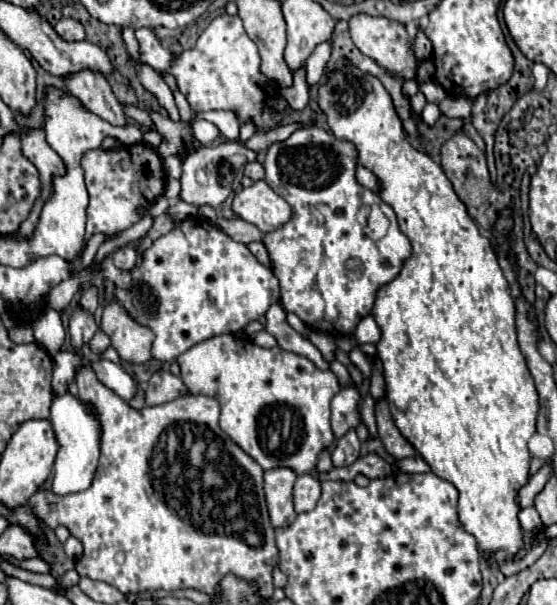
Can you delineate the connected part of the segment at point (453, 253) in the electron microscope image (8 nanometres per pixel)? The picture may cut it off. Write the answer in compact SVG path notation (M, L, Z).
M349 61L343 63L343 69L331 71L327 81L321 85L319 89L319 107L327 117L327 123L333 131L335 137L343 139L343 141L351 141L355 145L355 149L359 151L359 163L363 167L367 167L369 171L373 171L381 183L381 191L379 197L391 205L391 209L397 215L399 227L403 233L407 233L411 245L413 245L413 255L405 261L401 273L387 283L385 287L381 287L377 291L375 297L375 305L373 305L373 317L379 325L379 329L383 331L379 343L377 343L377 355L383 361L383 369L385 369L385 383L387 383L387 399L389 399L389 409L393 415L393 421L397 425L397 429L401 431L401 435L417 449L417 453L427 461L427 465L431 467L431 471L449 481L451 485L455 485L455 489L459 491L459 521L463 525L463 529L467 533L471 533L477 539L477 547L479 553L485 557L493 557L497 551L505 551L507 559L515 559L517 553L523 547L523 529L521 523L517 519L521 507L517 503L517 493L519 489L529 481L529 463L531 463L531 455L527 449L527 441L531 439L531 435L537 431L537 415L539 415L539 395L533 383L533 377L527 369L527 363L521 355L519 343L517 343L517 333L515 333L515 305L513 305L513 297L511 297L511 289L509 283L499 267L497 255L491 247L491 241L481 237L475 221L467 215L465 205L459 201L459 197L453 193L453 187L449 185L449 179L445 177L441 165L437 165L427 153L419 153L417 149L413 149L409 145L409 141L405 139L401 121L393 109L391 97L385 91L385 87L381 85L381 81L373 75L365 75L361 73L357 67L353 67Z

